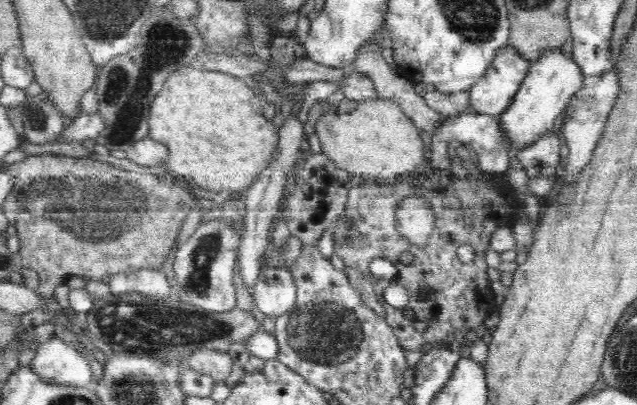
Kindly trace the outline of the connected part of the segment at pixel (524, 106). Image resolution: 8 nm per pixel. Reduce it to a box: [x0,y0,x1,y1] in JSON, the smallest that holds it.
[499,47,584,150]

